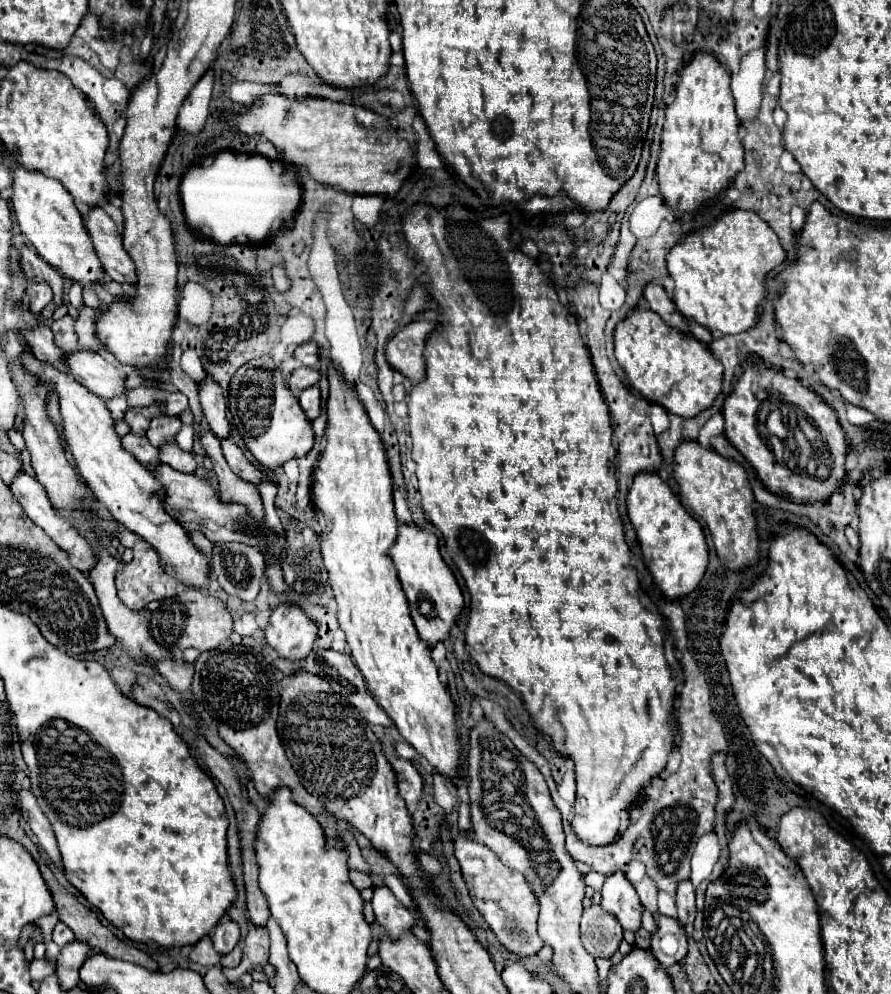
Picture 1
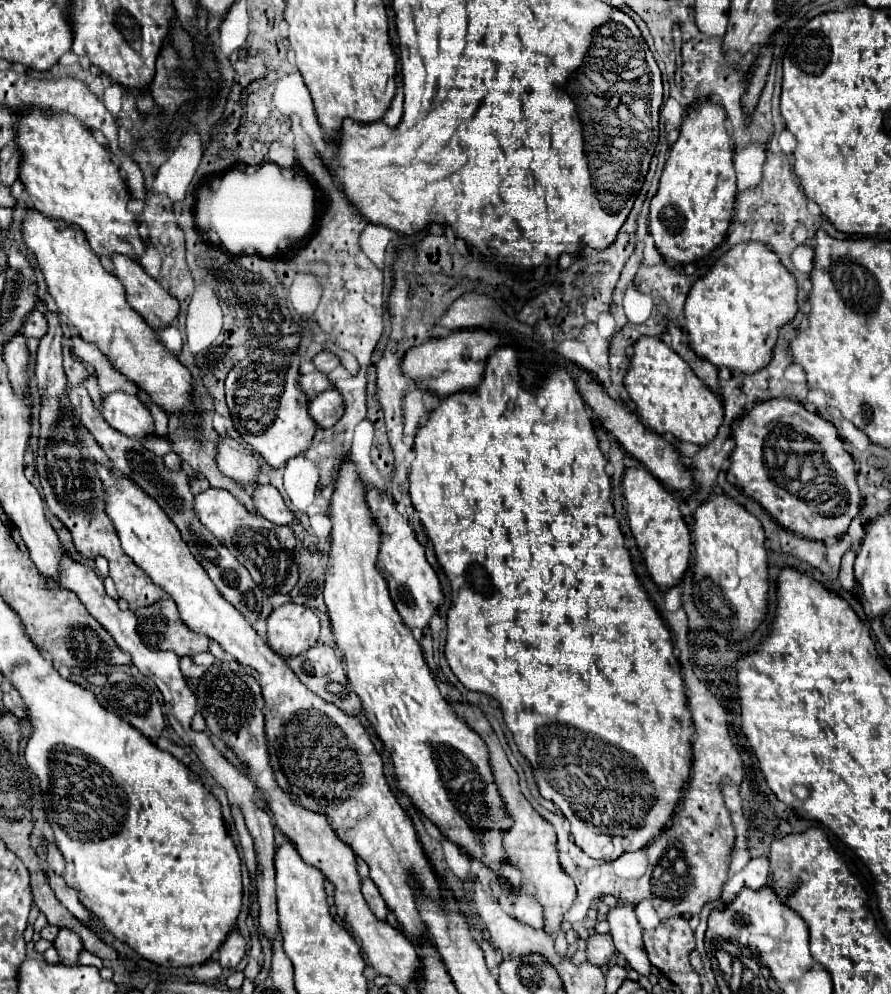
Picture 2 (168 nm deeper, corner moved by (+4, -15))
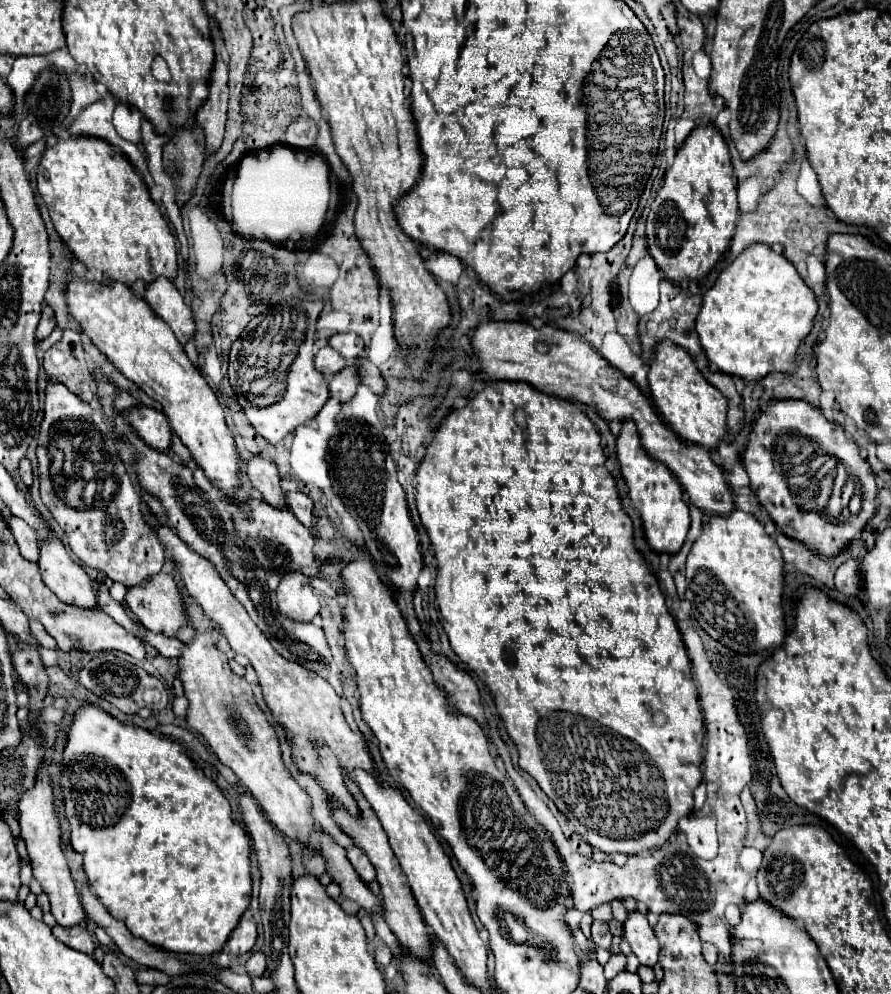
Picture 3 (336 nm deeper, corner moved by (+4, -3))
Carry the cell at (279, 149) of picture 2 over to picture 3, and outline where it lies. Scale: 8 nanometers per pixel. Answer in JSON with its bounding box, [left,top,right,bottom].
[284,116,318,150]

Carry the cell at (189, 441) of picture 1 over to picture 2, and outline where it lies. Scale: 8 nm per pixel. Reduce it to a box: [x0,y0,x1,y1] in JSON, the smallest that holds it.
[142,436,170,456]

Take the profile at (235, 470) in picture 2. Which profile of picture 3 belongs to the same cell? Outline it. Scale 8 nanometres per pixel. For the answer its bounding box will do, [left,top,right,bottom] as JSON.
[246,454,286,506]

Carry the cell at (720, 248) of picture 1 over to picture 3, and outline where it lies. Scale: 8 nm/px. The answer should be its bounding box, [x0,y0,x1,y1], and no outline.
[696,242,816,380]

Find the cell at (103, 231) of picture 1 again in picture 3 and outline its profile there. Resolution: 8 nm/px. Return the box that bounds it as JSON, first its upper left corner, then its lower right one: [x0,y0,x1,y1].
[144,278,194,344]

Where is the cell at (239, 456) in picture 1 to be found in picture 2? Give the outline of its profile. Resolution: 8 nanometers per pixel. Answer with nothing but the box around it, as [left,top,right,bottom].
[252,484,296,524]

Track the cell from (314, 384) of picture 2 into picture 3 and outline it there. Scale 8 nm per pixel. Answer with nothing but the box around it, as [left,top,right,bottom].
[314,346,346,376]

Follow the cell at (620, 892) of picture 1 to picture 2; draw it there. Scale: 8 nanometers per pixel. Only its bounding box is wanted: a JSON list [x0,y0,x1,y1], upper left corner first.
[608,904,652,976]

